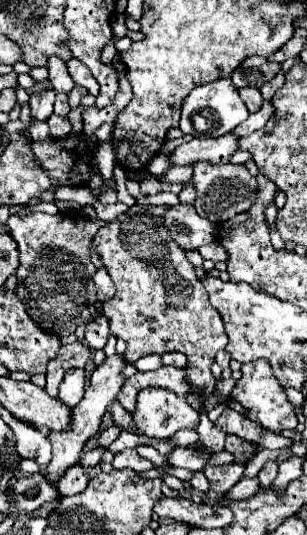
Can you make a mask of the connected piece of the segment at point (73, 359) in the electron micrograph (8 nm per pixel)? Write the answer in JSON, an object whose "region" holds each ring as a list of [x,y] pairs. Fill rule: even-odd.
{"region":[[[74,342],[74,344],[64,344],[56,358],[48,364],[48,374],[46,374],[46,392],[50,396],[58,394],[58,384],[64,378],[64,374],[70,368],[84,368],[86,362],[90,360],[90,348],[84,346],[82,342]]]}

